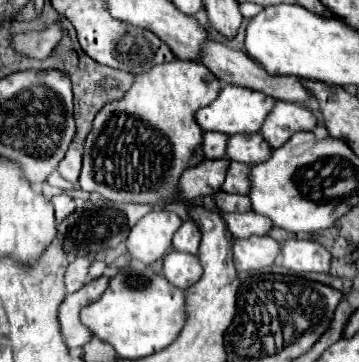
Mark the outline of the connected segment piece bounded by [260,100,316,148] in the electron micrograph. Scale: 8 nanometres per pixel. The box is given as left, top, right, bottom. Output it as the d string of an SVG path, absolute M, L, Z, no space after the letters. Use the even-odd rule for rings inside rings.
M278 100L268 118L262 124L260 134L264 140L272 146L278 148L288 140L298 130L312 130L316 126L316 118L310 110L306 110L300 104L294 102L282 102Z

